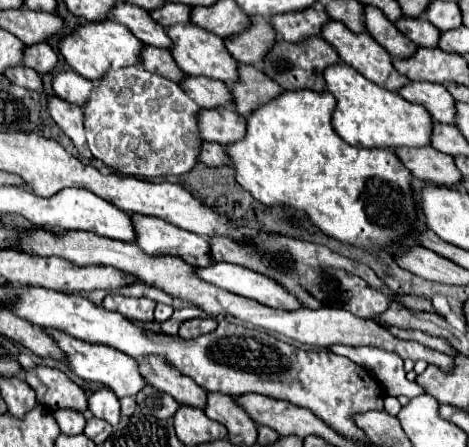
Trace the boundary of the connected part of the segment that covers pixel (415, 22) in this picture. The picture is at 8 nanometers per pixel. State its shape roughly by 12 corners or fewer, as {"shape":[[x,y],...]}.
{"shape":[[399,18],[397,30],[417,46],[435,48],[439,32],[421,18]]}

